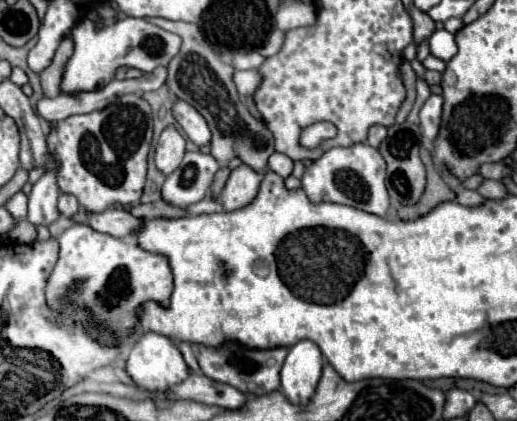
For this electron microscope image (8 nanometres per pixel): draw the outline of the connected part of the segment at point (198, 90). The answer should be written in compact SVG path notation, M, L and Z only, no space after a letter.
M150 19L154 25L178 33L182 37L180 55L176 55L168 65L166 85L176 99L190 103L202 113L212 131L212 157L220 163L228 163L232 157L240 157L254 171L264 171L268 157L274 153L274 137L262 121L256 121L246 105L240 101L236 85L232 81L234 67L226 65L220 55L212 49L210 41L192 23Z

